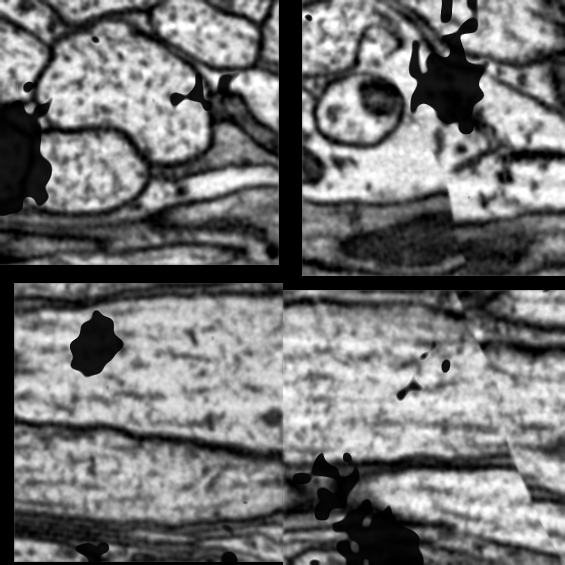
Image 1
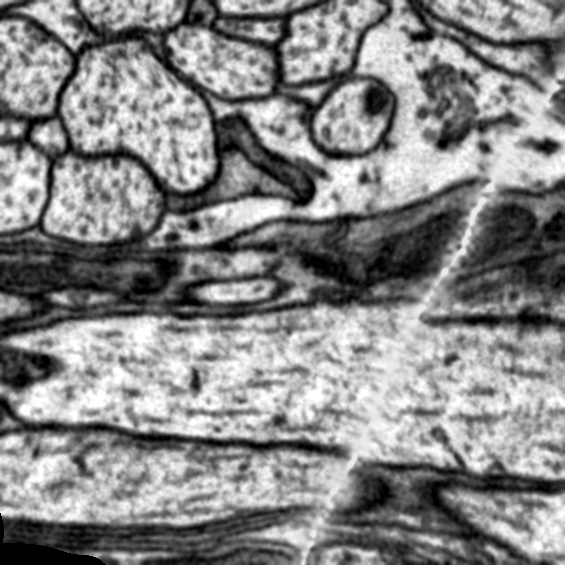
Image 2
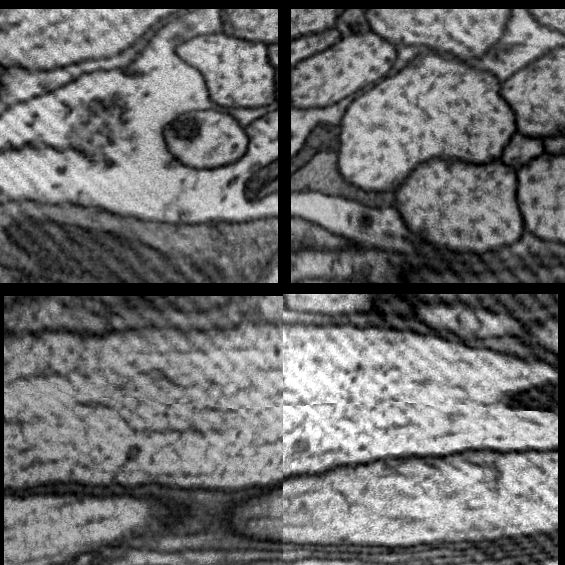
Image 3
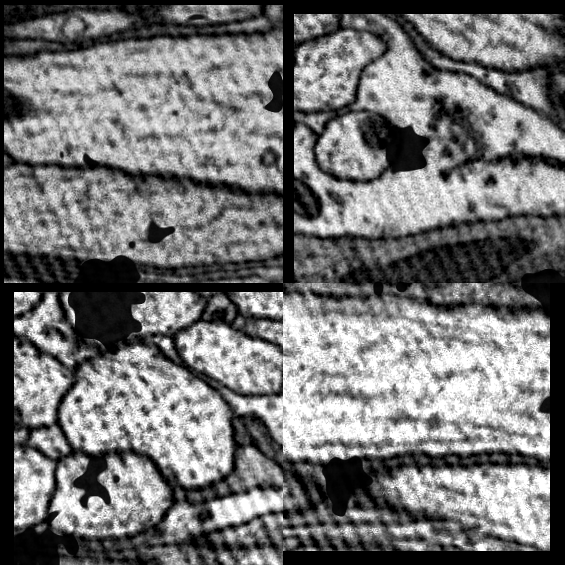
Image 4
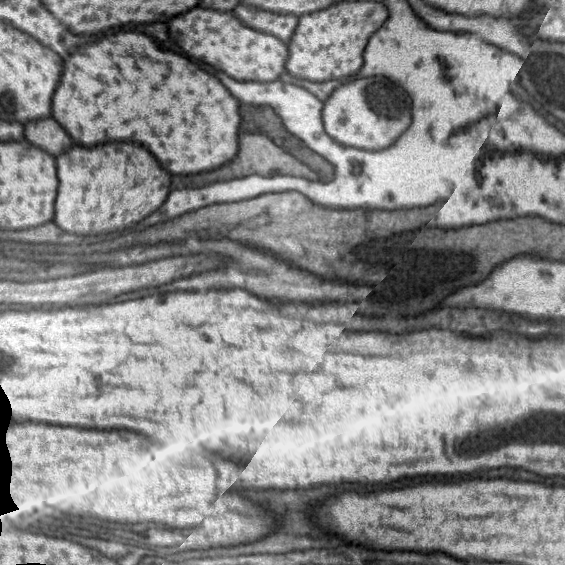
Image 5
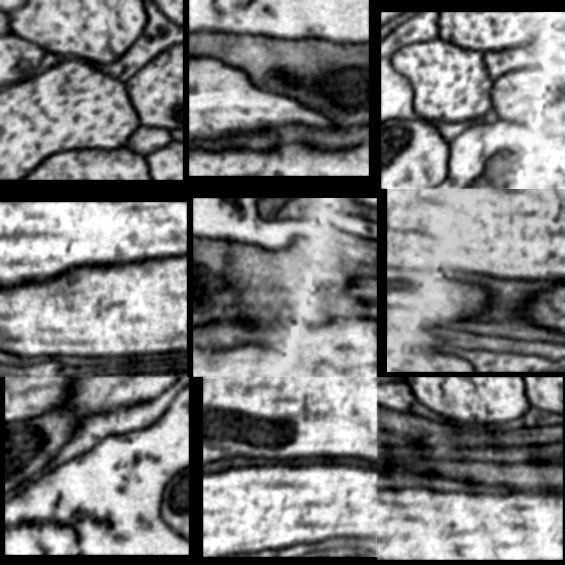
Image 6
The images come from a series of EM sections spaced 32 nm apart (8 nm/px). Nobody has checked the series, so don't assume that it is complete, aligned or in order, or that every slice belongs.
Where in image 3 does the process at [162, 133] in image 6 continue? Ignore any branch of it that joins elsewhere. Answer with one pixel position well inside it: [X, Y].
[522, 149]

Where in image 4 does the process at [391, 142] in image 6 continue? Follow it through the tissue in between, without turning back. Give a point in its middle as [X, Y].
[356, 146]

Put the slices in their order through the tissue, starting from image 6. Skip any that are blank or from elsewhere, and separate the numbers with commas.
6, 5, 1, 4, 3, 2

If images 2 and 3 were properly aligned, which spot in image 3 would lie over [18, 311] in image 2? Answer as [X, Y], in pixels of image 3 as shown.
[531, 344]

